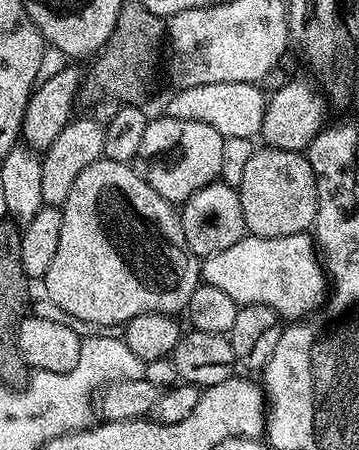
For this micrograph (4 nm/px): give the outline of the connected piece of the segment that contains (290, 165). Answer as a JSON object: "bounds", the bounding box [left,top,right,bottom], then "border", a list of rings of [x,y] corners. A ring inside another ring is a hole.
{"bounds":[236,147,317,238],"border":[[[254,147],[247,166],[244,167],[243,180],[236,190],[243,206],[243,222],[248,235],[283,238],[287,234],[309,232],[317,223],[317,183],[308,155],[278,148]]]}

